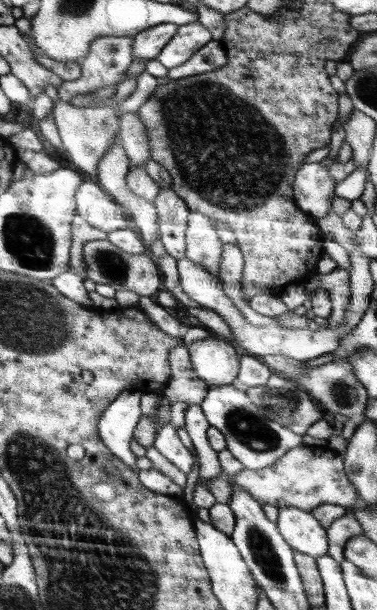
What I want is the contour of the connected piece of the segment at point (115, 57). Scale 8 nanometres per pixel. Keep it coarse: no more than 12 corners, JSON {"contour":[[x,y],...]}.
{"contour":[[102,36],[80,63],[81,77],[58,97],[118,86],[134,62],[134,37]]}

